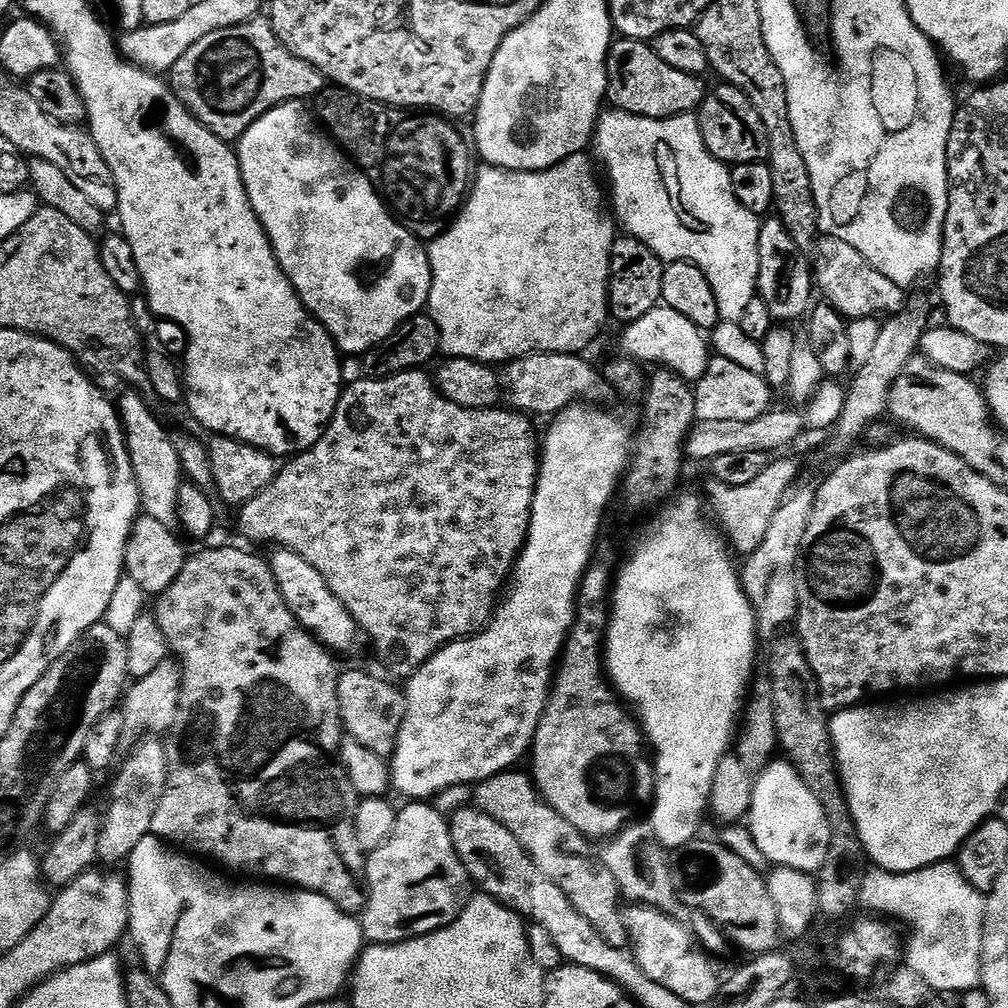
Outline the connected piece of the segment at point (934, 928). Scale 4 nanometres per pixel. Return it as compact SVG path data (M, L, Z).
M945 862L942 864L932 864L929 868L914 870L913 872L882 872L872 870L865 875L864 890L862 893L863 907L868 907L872 914L879 914L884 918L891 918L893 921L902 923L908 927L909 936L906 936L906 964L907 967L913 968L918 974L922 974L926 986L932 988L933 993L948 994L944 992L956 992L963 994L972 988L980 987L980 955L982 954L982 918L984 917L984 898L985 893L978 891L963 874L960 873L959 863Z

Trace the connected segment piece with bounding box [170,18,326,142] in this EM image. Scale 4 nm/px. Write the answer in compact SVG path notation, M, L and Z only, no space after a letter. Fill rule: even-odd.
M264 18L247 20L238 26L214 30L206 34L206 38L198 38L198 42L194 42L194 46L190 46L190 50L186 50L172 67L170 83L192 117L225 142L239 141L248 127L271 108L289 102L304 102L307 96L319 97L326 87L323 74L287 52L282 42L278 42L271 23Z

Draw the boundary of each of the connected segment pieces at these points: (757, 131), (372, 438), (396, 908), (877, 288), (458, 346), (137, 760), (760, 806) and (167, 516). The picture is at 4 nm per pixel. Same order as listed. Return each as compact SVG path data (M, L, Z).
M721 83L719 87L713 92L711 89L705 95L698 109L700 133L706 150L715 160L720 160L729 166L767 161L766 126L762 126L762 118L758 118L758 110L754 110L750 98L746 98L746 94L742 94L742 90L726 83Z
M417 370L414 372L403 372L402 374L394 374L387 376L384 380L374 380L371 378L359 378L352 385L349 383L347 387L340 393L340 404L336 407L336 412L332 415L332 421L329 422L324 436L310 450L301 452L300 455L291 457L287 461L288 464L277 471L276 477L270 482L270 486L266 486L266 490L262 490L254 498L250 498L250 502L246 502L239 509L240 512L240 532L248 540L253 540L256 544L272 544L276 548L289 548L294 550L294 554L298 554L302 558L306 558L306 562L310 562L310 566L314 566L314 570L318 570L318 574L322 574L322 578L326 578L326 586L330 586L330 590L334 590L334 594L342 602L342 606L346 606L346 610L350 610L350 614L360 624L361 633L365 637L376 636L376 656L380 659L380 664L388 672L393 672L396 676L407 678L415 674L439 648L446 647L450 642L462 640L483 630L492 619L493 612L496 611L498 596L496 592L503 593L506 585L509 583L512 575L512 569L516 567L516 560L520 556L524 543L528 540L528 527L532 525L532 503L534 502L534 494L536 493L536 477L540 474L541 457L538 455L538 432L532 429L533 421L527 415L521 414L515 410L505 410L503 407L494 408L467 408L466 406L458 406L454 402L450 402L444 395L436 389L433 377L427 376L427 371Z
M408 802L405 805L396 813L390 838L386 838L386 842L382 842L382 846L378 846L378 850L374 850L366 860L368 901L359 922L369 945L397 944L445 928L459 918L474 892L466 866L462 866L462 858L458 858L458 850L454 850L450 826L445 816L428 802Z
M821 235L814 249L814 255L816 255L816 258L814 256L814 284L819 295L821 292L824 295L821 297L849 321L891 318L897 312L904 311L906 307L905 289L890 282L890 278L886 278L886 274L878 274L878 270L874 270L874 266L870 266L870 262L866 262L866 258L862 258L862 254L858 254L858 250L854 250L854 246L842 242L842 238Z
M584 154L571 156L558 166L547 168L545 172L506 172L503 168L484 166L481 167L481 172L479 169L475 173L470 195L462 211L451 221L450 227L435 237L426 248L428 261L432 267L432 285L426 308L432 321L438 326L440 350L445 357L457 356L496 366L501 362L530 356L534 352L580 354L585 351L583 348L603 330L604 323L609 323L608 279L612 261L612 243L616 241L618 228L613 217L606 211L605 193L604 196L600 193L600 184L596 181L595 174L592 173L593 161L591 159L588 161L586 157L587 155Z
M149 734L137 739L128 757L123 757L119 765L120 773L112 780L112 797L108 800L108 809L103 809L100 833L98 834L98 860L104 866L120 866L128 856L152 831L154 810L162 802L168 777L168 759L164 749L165 741Z
M773 759L757 782L750 813L750 829L767 859L781 868L809 874L819 873L830 850L830 826L818 798L806 790L806 782L787 760Z
M128 390L118 400L118 415L124 426L124 440L128 443L130 462L134 470L136 485L140 491L140 507L143 515L162 522L162 526L175 529L179 525L178 490L182 483L178 450L174 450L174 442L170 432L160 425L160 420L148 409L141 393Z

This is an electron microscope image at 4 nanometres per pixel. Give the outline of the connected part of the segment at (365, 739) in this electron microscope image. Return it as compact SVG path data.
M340 672L338 678L338 706L340 721L344 723L345 733L354 742L362 742L374 754L388 758L396 748L398 730L404 721L408 701L405 693L392 684L371 676L368 672Z

